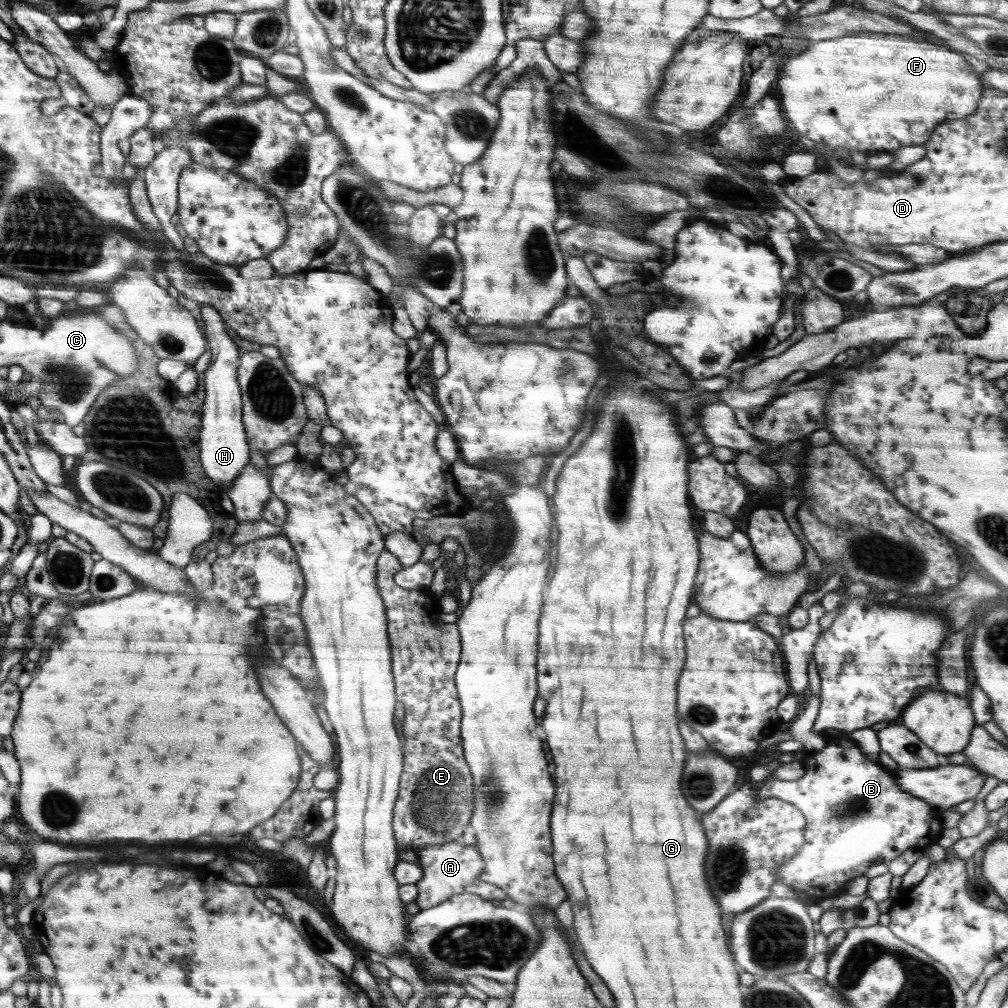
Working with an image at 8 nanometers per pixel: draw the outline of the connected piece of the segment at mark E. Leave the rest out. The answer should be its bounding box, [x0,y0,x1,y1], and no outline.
[377,550,474,850]

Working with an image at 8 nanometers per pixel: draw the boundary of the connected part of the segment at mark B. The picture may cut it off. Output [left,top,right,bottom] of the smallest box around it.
[757,739,942,898]

